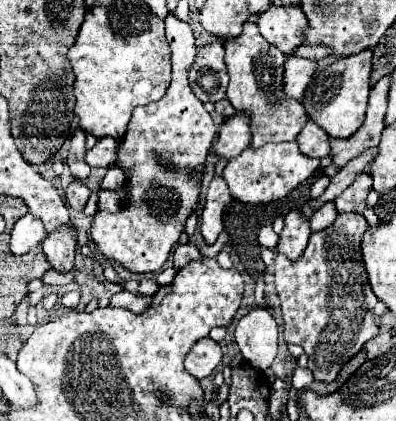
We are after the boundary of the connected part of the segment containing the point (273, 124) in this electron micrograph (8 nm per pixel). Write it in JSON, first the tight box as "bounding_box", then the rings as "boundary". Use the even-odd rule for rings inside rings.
{"bounding_box":[225,21,307,147],"boundary":[[[253,21],[243,25],[243,33],[239,37],[225,41],[225,65],[229,71],[229,87],[227,99],[235,109],[245,109],[251,113],[251,145],[261,147],[265,143],[283,143],[293,141],[303,125],[307,123],[305,107],[299,101],[287,101],[281,93],[283,79],[283,63],[285,55],[271,47],[259,33]]]}

